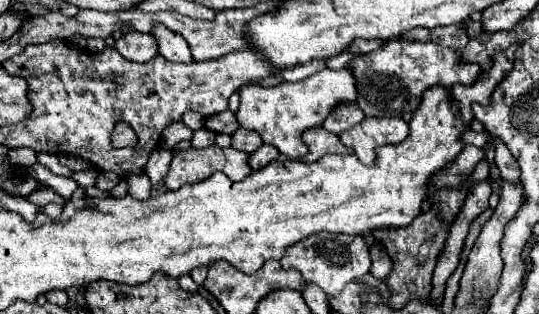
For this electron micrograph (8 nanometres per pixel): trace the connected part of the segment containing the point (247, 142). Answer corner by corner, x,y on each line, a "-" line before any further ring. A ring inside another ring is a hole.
239,128
233,136
231,136
231,146
235,148
235,150
243,150
243,152
247,152
247,154
251,154
251,152
255,152
259,146
263,146
263,142
261,142
261,136
255,132
255,130
245,130
245,128

